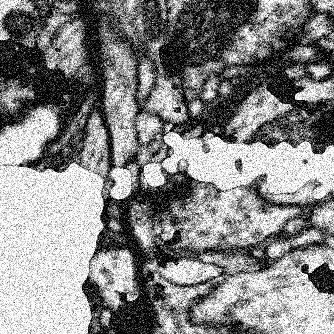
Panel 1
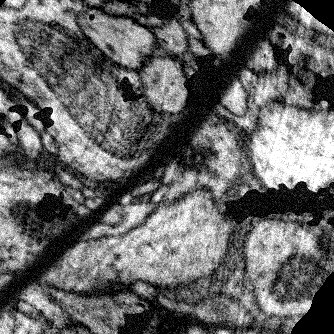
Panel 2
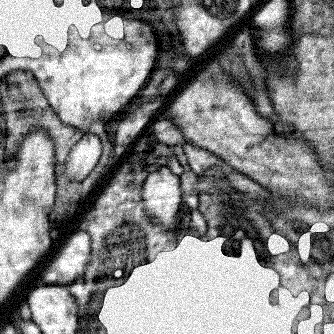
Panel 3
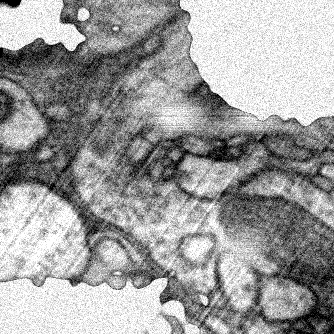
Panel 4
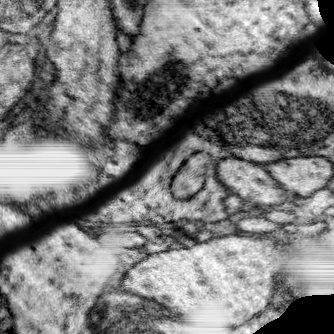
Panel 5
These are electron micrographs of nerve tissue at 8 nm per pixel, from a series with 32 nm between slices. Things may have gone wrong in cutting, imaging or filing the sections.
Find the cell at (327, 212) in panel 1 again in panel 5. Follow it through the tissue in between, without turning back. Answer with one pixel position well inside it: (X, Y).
(309, 208)

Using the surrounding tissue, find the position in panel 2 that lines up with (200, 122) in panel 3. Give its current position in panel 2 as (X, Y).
(166, 230)

